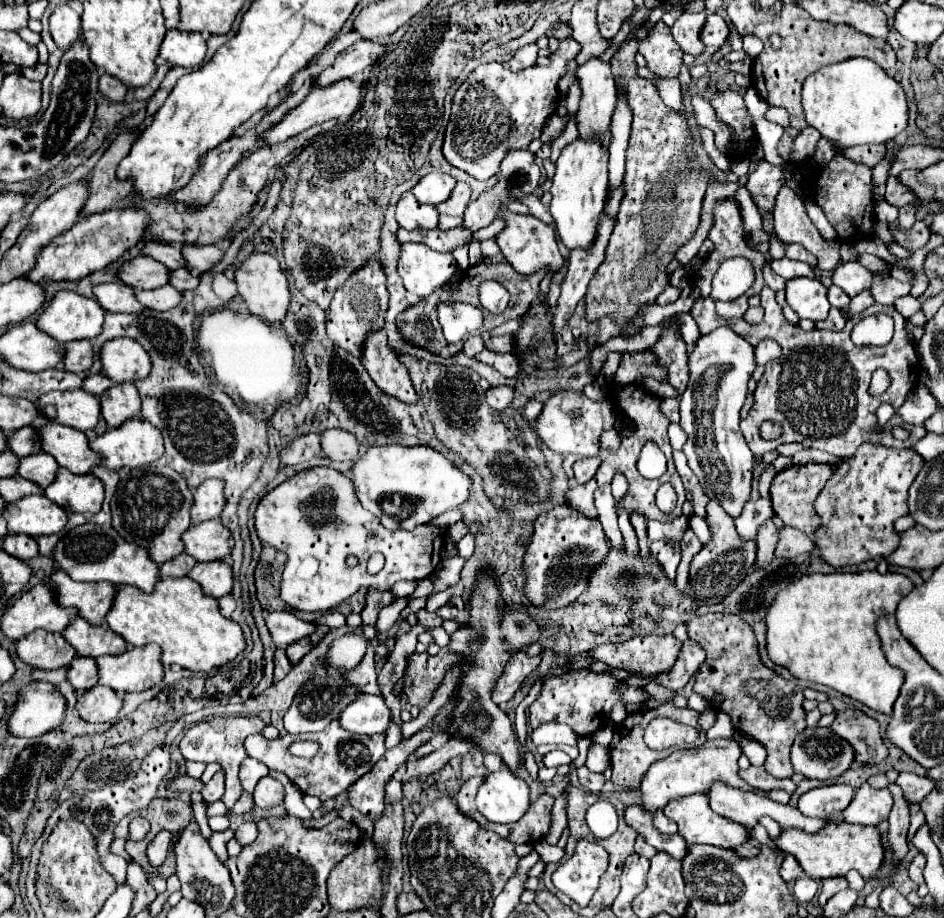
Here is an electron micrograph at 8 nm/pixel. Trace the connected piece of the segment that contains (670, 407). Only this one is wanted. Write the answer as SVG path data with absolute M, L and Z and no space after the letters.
M664 398L660 404L662 412L670 418L670 422L678 422L680 414L678 414L678 400L676 398Z

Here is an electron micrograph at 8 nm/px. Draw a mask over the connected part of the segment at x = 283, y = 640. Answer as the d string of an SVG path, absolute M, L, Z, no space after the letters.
M286 610L266 614L266 626L278 648L286 648L294 640L302 640L302 636L310 636L312 632L316 632L314 622L302 620L296 614L286 612Z

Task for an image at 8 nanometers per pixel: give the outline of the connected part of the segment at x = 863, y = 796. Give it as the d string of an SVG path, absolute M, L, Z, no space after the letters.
M862 784L856 790L850 808L842 812L842 818L850 824L870 824L876 826L878 822L886 820L892 810L892 794L888 788L874 790L868 784Z

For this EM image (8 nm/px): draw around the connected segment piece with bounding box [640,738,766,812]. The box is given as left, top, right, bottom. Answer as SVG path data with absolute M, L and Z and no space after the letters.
M716 738L708 740L704 746L692 746L672 752L668 758L658 760L648 768L642 778L642 802L648 812L656 812L664 808L670 800L690 794L706 794L706 788L714 784L714 780L722 780L722 784L739 788L743 791L752 791L759 796L766 797L766 791L747 785L738 776L738 758L742 756L742 746L734 738Z

